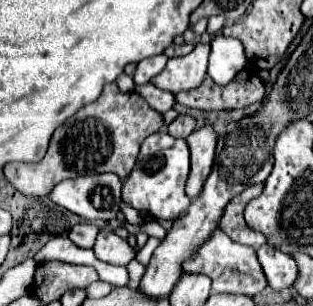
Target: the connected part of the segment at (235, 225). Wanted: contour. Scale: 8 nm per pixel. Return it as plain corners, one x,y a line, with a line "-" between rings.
258,183
258,185
248,187
244,193
232,197
232,201
224,207
224,213
222,213
220,223
218,223
218,227
224,229
224,233
228,233
228,237
232,237
232,241
250,245
250,247
254,247
254,249
264,243
264,233
250,229
250,227
246,225
242,213
244,213
244,207
248,205
248,199
258,197
263,189
264,183

